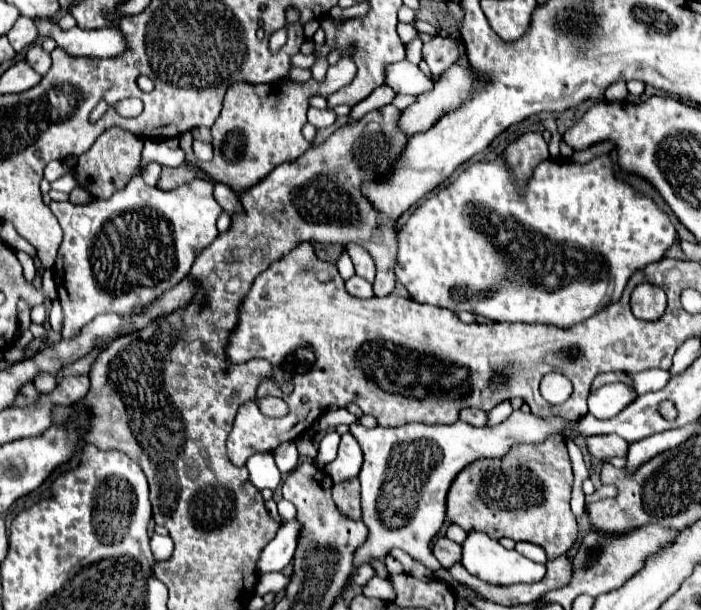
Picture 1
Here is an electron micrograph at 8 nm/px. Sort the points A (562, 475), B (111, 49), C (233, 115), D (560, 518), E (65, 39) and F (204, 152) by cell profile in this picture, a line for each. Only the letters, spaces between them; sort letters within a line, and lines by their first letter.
A D
B E
C
F

